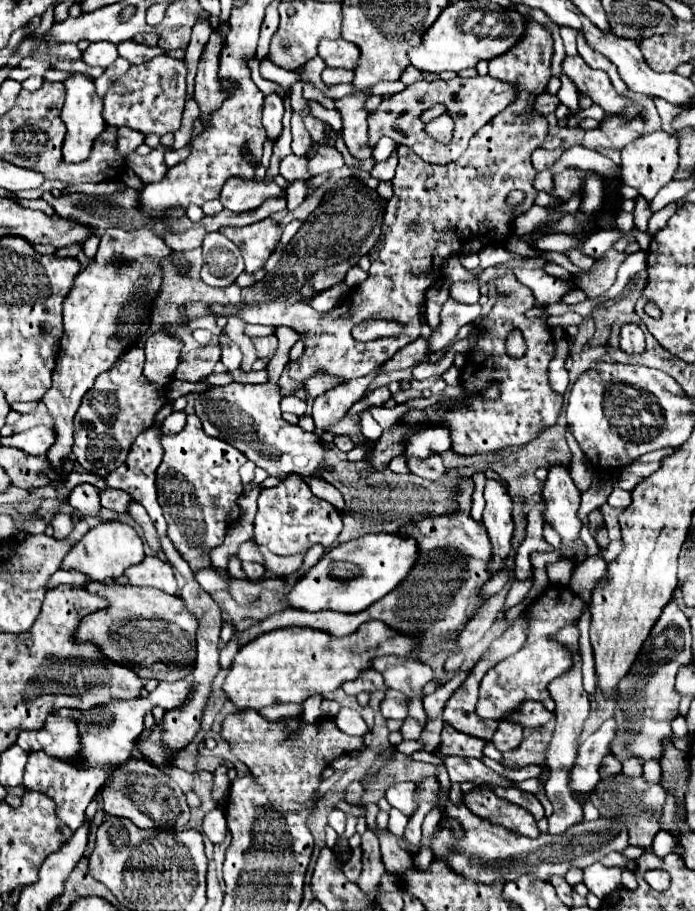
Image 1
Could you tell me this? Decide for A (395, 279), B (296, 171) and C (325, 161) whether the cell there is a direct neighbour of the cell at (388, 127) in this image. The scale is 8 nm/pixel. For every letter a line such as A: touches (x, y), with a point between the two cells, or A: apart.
A: touches (475, 133)
B: apart
C: apart

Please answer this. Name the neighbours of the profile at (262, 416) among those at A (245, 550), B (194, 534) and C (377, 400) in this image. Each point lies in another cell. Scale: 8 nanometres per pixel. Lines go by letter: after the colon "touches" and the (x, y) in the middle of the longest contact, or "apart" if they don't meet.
A: apart
B: touches (222, 439)
C: apart

